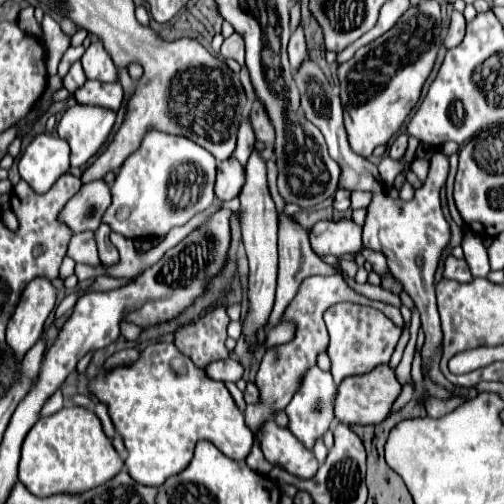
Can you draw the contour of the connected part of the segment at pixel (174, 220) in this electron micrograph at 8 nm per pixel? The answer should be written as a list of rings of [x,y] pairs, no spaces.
[[[148,131],[140,147],[128,155],[110,187],[112,203],[102,223],[126,239],[154,239],[172,227],[188,223],[194,215],[212,205],[216,159],[194,141],[182,135]]]

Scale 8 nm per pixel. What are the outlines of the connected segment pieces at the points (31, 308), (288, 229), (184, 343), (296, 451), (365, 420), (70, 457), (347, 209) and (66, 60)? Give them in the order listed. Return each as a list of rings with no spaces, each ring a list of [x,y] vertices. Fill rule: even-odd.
[[[34,279],[26,285],[22,301],[16,305],[6,329],[6,343],[12,349],[16,365],[24,359],[26,351],[42,337],[44,323],[54,309],[56,289],[48,279]]]
[[[280,215],[280,231],[278,231],[278,289],[276,289],[276,303],[270,315],[268,325],[276,327],[282,321],[282,315],[286,311],[286,307],[292,303],[292,299],[296,297],[300,283],[310,277],[310,275],[330,275],[330,273],[338,273],[336,269],[332,269],[330,265],[326,265],[324,261],[320,261],[320,257],[312,251],[310,241],[308,241],[308,231],[302,229],[298,223],[294,223],[290,217]]]
[[[218,305],[200,319],[178,327],[174,331],[174,345],[180,353],[190,357],[196,367],[228,359],[228,349],[224,347],[228,323],[230,317],[226,315],[226,305]]]
[[[266,423],[266,431],[262,431],[262,453],[268,463],[282,467],[300,479],[312,479],[318,471],[314,453],[298,443],[288,429],[278,427],[276,423]]]
[[[388,365],[376,367],[374,371],[370,371],[366,375],[346,377],[340,383],[338,395],[334,399],[334,415],[338,421],[342,421],[346,425],[356,425],[356,423],[374,425],[390,415],[390,407],[396,401],[396,397],[400,395],[400,389],[402,389],[402,385],[396,381],[396,375]]]
[[[64,407],[48,417],[40,417],[28,431],[22,445],[18,481],[36,497],[56,493],[80,493],[94,489],[122,471],[124,461],[114,451],[102,431],[100,419],[84,407]]]
[[[338,189],[334,195],[334,213],[333,219],[338,221],[342,217],[351,217],[350,191],[346,189]],[[336,209],[336,210],[335,210]]]
[[[80,45],[80,47],[70,47],[70,49],[62,55],[62,61],[60,61],[60,65],[58,65],[58,75],[64,77],[64,75],[68,73],[70,65],[72,65],[74,61],[82,59],[82,55],[84,55],[84,47],[82,47],[82,45]]]

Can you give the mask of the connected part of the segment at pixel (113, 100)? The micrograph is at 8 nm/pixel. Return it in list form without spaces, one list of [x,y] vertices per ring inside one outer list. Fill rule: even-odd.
[[[86,81],[76,93],[74,99],[80,105],[96,105],[110,111],[118,111],[122,103],[122,85],[120,83],[98,83]]]

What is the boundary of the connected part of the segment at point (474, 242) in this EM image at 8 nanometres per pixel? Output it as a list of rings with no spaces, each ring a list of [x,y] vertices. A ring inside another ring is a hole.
[[[468,231],[464,235],[462,249],[464,249],[464,257],[466,257],[466,263],[470,265],[472,275],[474,277],[486,277],[490,271],[490,261],[488,261],[486,247],[482,245],[482,239],[476,233]]]

